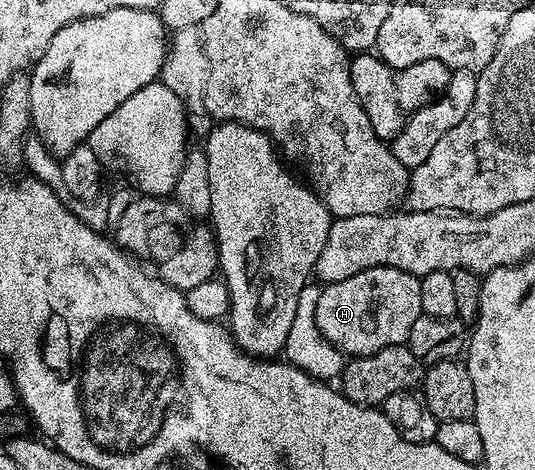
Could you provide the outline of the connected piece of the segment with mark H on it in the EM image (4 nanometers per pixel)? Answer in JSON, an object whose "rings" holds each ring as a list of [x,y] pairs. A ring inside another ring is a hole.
{"rings":[[[388,266],[360,270],[360,274],[352,274],[352,278],[344,278],[344,282],[325,285],[319,291],[316,302],[316,326],[320,328],[320,334],[332,346],[350,358],[376,354],[376,350],[406,344],[412,334],[412,326],[415,324],[416,318],[420,318],[422,315],[419,277]]]}

